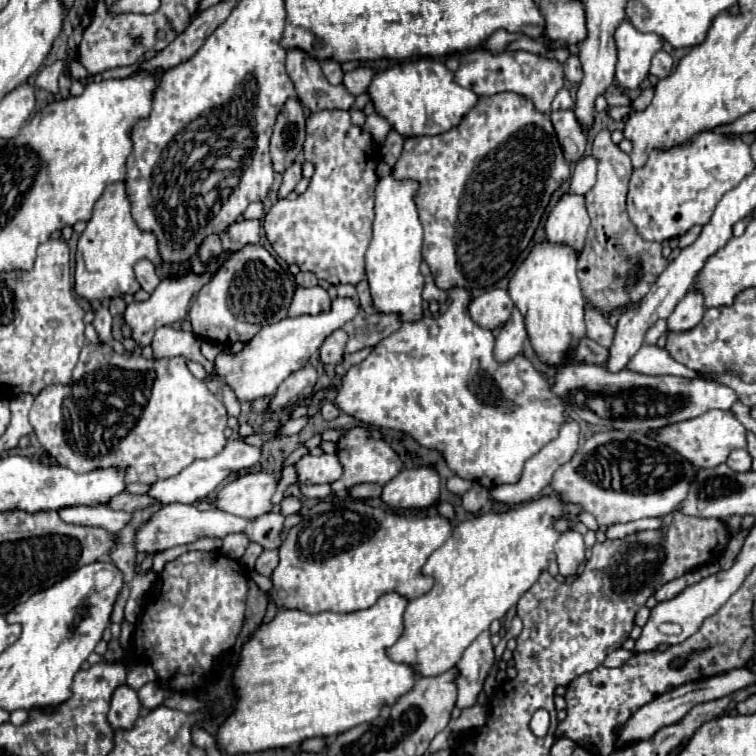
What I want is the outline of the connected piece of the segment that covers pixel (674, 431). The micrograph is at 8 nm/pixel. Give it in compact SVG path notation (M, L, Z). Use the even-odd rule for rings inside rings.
M707 411L707 415L699 415L699 419L687 419L687 423L675 423L671 427L663 427L663 431L655 431L655 437L667 447L679 451L685 459L691 459L697 467L717 467L727 461L729 453L741 447L747 447L747 429L731 411Z

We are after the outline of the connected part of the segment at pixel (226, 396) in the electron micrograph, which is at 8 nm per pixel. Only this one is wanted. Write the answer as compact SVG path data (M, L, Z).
M228 385L222 387L222 401L227 409L227 414L231 417L238 417L241 412L241 404L237 400L233 390Z

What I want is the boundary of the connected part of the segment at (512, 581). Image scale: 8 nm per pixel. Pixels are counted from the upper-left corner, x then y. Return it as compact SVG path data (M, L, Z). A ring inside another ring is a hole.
M557 495L541 497L537 501L527 501L515 505L507 511L487 511L481 515L473 515L459 523L451 537L429 555L423 565L425 575L435 577L435 585L429 593L413 599L405 609L405 631L397 639L397 643L387 651L389 657L397 663L407 663L415 667L419 677L439 675L457 665L463 651L489 629L491 621L501 619L517 601L531 589L531 585L539 579L541 571L547 571L549 561L555 559L553 545L559 539L559 531L555 529L557 519L575 521L581 515L583 507L577 503L565 503Z

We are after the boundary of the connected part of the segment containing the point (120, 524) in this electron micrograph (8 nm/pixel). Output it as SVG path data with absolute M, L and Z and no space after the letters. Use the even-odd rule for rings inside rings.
M67 507L67 511L59 511L59 517L65 523L103 527L111 533L117 533L131 521L133 513L115 511L109 507Z

